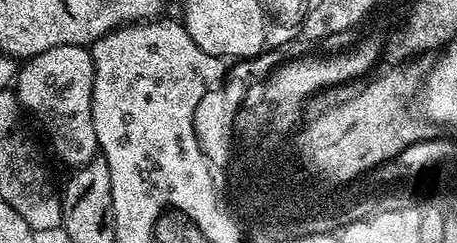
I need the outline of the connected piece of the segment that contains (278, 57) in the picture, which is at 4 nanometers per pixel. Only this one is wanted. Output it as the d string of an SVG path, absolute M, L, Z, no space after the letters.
M301 22L296 33L288 40L282 41L272 50L266 48L254 57L245 57L235 61L225 71L224 79L216 87L209 89L202 96L194 114L195 136L198 138L199 148L209 165L216 170L224 167L229 158L232 146L234 147L236 116L245 105L244 100L250 84L261 85L277 67L285 61L295 60L309 55L316 47L317 42L306 36L306 23Z

